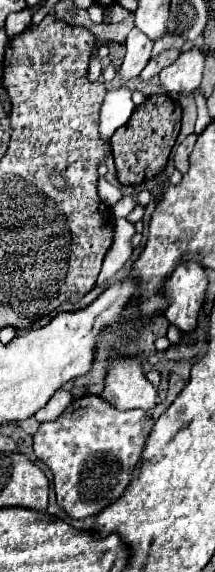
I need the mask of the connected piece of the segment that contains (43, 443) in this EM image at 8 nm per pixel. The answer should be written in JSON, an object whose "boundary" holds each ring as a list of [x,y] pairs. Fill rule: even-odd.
{"boundary":[[[100,396],[76,398],[54,422],[40,424],[34,434],[34,454],[54,476],[58,506],[72,518],[96,516],[130,484],[134,466],[152,430],[152,418],[142,410],[116,410]]]}

